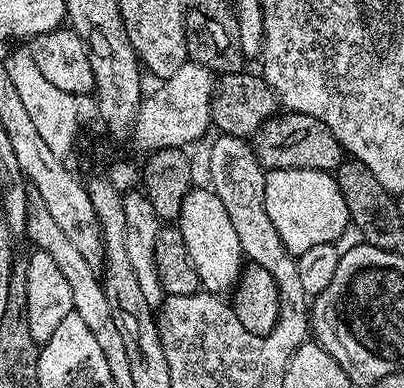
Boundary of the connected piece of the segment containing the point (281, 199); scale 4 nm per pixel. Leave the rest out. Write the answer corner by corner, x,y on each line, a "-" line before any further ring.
272,169
265,179
265,211
281,235
281,243
292,255
309,251
321,243
335,243
349,229
351,212
341,195
338,180
331,173
312,169

